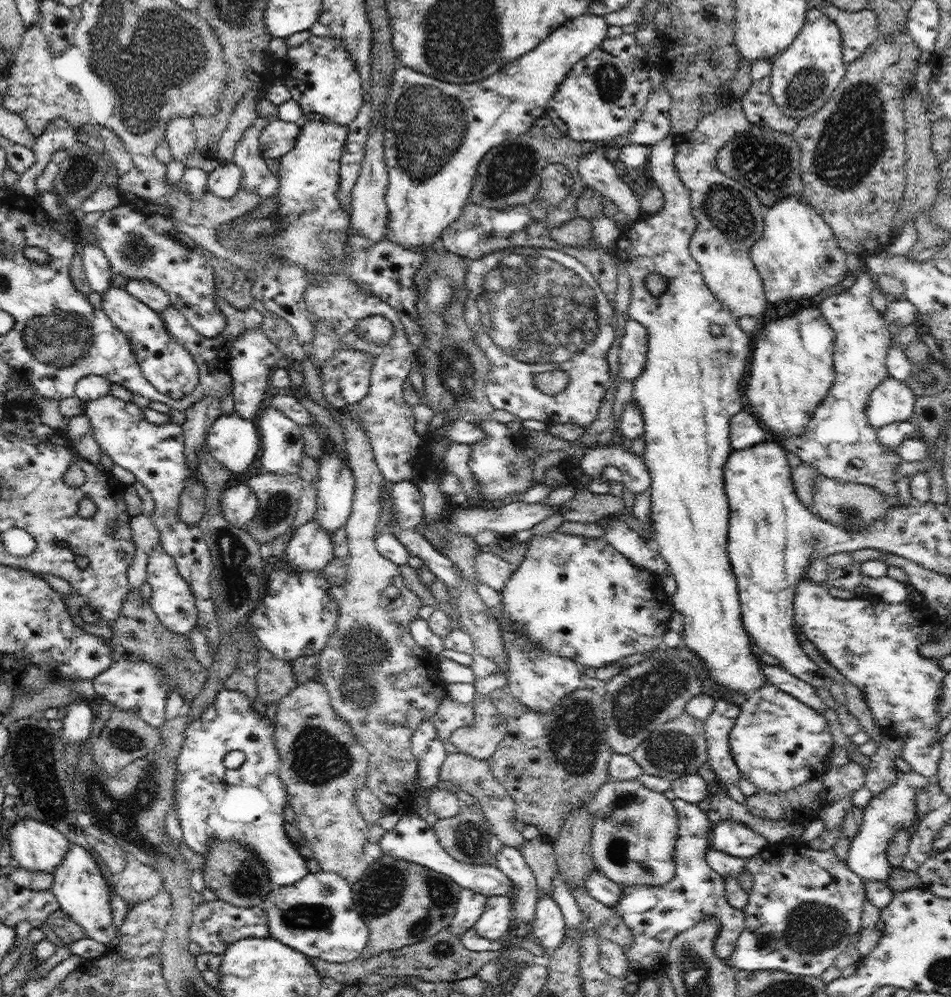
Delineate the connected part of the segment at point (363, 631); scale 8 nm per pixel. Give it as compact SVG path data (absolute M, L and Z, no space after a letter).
M340 413L340 422L344 426L343 438L348 455L349 467L354 475L354 498L351 513L346 522L349 556L347 560L345 599L338 603L338 620L334 634L330 634L326 646L318 654L318 681L324 685L330 696L330 706L339 718L343 718L352 728L352 734L368 752L368 780L365 784L371 792L388 808L389 811L412 813L413 806L420 795L417 786L418 759L411 749L414 731L422 721L432 718L438 706L447 696L447 682L438 672L439 660L418 643L410 634L410 623L419 617L422 606L420 596L406 588L400 568L384 558L375 545L376 523L380 517L382 482L385 478L374 461L373 448L370 445L366 429L360 421L354 421L350 415Z

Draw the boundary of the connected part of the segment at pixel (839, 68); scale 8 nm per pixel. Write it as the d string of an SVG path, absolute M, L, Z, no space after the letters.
M810 4L806 22L792 44L772 60L770 93L782 113L800 120L818 113L845 76L843 44L838 25L826 15L824 6Z

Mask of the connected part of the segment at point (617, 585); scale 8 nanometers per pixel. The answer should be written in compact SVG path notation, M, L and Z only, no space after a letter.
M552 531L545 535L532 535L528 539L524 559L513 569L502 590L502 608L495 613L502 615L502 621L518 625L530 641L538 643L548 653L568 657L586 668L600 668L631 654L662 646L674 611L672 598L666 596L661 580L650 570L630 562L604 536L588 538Z

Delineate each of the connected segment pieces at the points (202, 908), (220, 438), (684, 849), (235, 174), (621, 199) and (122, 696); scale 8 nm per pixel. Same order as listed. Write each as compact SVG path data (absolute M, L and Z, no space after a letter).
M222 899L203 901L194 905L193 918L189 927L191 942L196 942L204 953L223 953L230 944L242 938L262 938L269 936L268 918L262 906L234 906Z
M236 411L222 413L210 425L206 442L211 455L233 473L246 472L261 445L256 424L252 419L240 417Z
M676 798L671 801L679 818L679 832L674 846L673 860L676 873L664 886L624 885L622 897L612 908L632 932L634 942L625 950L628 964L636 964L646 978L666 969L668 946L681 933L691 930L696 924L714 918L719 925L718 937L714 939L714 950L718 958L727 960L734 945L745 928L742 909L734 908L726 898L724 877L712 870L705 855L710 846L712 824L707 812L694 804Z
M227 157L218 158L214 170L208 173L207 190L218 198L232 198L242 184L242 171Z
M602 147L586 151L578 161L577 170L586 186L596 189L596 193L603 197L610 198L617 208L633 221L643 213L641 198L622 181L613 162L604 155Z
M118 660L112 663L106 671L102 671L92 679L96 697L104 698L116 708L122 710L138 711L152 728L158 728L164 724L166 716L166 700L168 698L168 682L166 674L158 670L154 664L146 660L127 661Z

